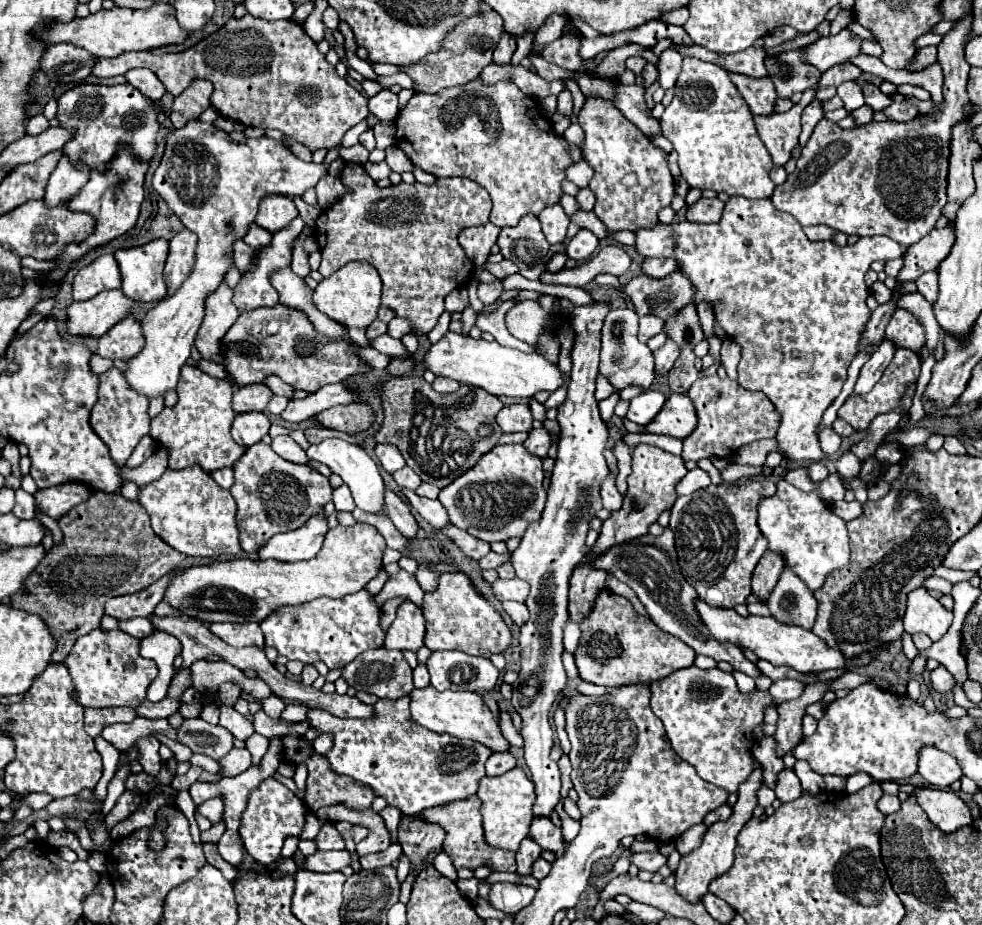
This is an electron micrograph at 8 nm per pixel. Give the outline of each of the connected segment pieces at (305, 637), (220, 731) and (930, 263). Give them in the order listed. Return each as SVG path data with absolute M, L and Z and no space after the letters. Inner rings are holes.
M363 588L339 600L323 596L299 606L281 606L261 622L261 630L265 646L273 646L281 656L303 664L325 662L327 668L333 670L347 666L357 654L369 648L383 646L385 632L379 618L381 606L375 602L375 596Z
M191 718L177 730L179 740L193 752L211 756L213 760L223 758L233 748L233 734L223 726L213 726L203 718Z
M945 226L945 228L935 228L923 240L915 242L913 246L907 248L905 252L905 266L901 268L897 280L917 280L923 272L937 270L943 258L949 254L951 246L955 242L955 228Z

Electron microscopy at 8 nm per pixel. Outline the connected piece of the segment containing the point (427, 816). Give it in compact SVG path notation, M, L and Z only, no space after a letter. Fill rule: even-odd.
M463 798L459 802L449 802L449 804L439 804L439 806L431 806L423 812L417 814L417 818L421 818L423 822L429 824L439 824L445 830L445 840L443 840L443 852L451 856L455 870L459 868L469 868L475 870L479 866L487 866L493 872L515 872L515 852L511 850L503 850L503 848L493 848L485 842L483 838L483 826L481 826L481 802L479 798Z

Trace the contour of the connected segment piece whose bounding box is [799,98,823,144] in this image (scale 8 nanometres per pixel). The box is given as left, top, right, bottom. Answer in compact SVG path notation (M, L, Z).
M815 98L801 114L801 138L799 138L799 144L805 144L815 128L815 124L823 118L823 110L821 110L821 104L819 100Z

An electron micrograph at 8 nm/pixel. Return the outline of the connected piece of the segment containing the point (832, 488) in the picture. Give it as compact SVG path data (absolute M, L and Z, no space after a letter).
M837 472L829 474L829 476L819 484L817 490L819 490L819 496L821 496L827 504L835 504L835 502L843 500L843 496L845 496L845 488L843 488Z

